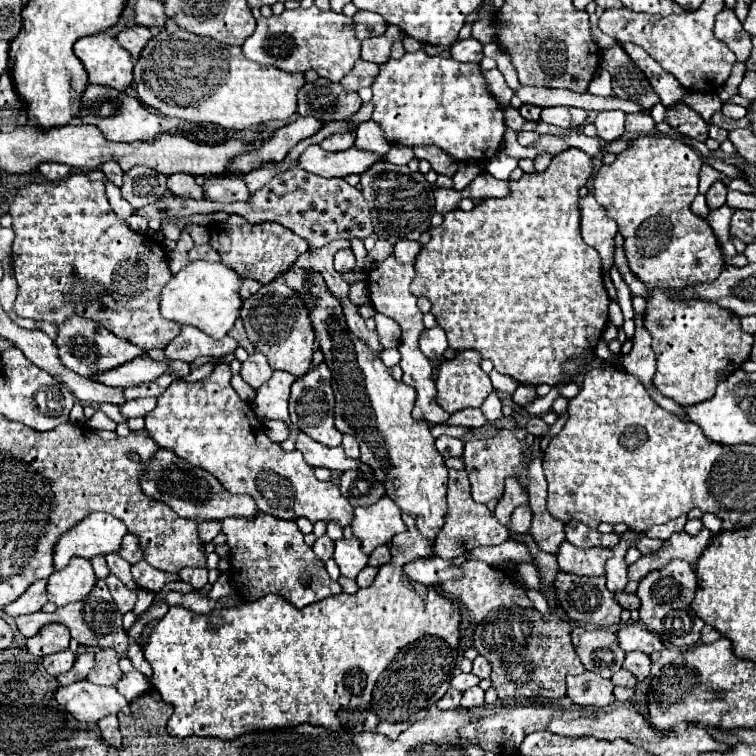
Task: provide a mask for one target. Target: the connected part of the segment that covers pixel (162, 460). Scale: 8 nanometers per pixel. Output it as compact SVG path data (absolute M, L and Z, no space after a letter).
M159 448L153 460L147 464L141 476L141 488L155 500L171 506L181 518L189 518L195 522L203 520L225 520L225 518L245 518L253 520L257 516L257 506L249 494L231 494L223 488L223 484L203 468L191 466L187 460L181 460L171 450Z

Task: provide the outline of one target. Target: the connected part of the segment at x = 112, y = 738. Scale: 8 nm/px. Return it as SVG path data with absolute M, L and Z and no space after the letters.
M105 716L97 724L99 724L101 736L107 740L107 744L117 746L119 744L119 724L117 724L117 716Z

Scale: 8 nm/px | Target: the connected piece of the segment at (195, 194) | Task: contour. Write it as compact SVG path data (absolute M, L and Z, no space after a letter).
M183 172L171 174L167 178L167 188L175 196L181 196L181 198L195 198L195 200L203 198L203 188L199 184L195 184L191 174L183 174Z

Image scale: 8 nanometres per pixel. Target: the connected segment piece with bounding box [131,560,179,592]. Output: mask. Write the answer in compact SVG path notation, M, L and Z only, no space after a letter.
M145 560L133 564L131 566L131 574L133 574L133 580L135 580L135 584L139 588L145 588L145 590L151 590L151 592L159 592L165 584L179 580L177 574L161 572L157 568L153 568L151 564L147 564Z

